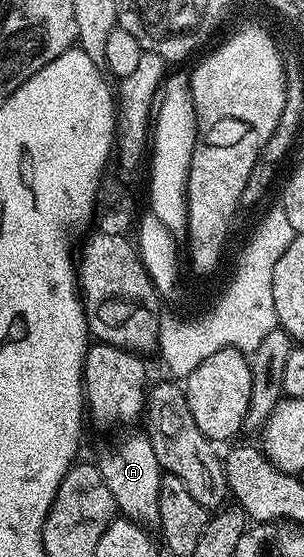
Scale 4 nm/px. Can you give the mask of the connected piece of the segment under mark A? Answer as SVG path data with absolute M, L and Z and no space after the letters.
M147 433L128 434L121 442L116 442L98 459L102 480L114 496L117 511L132 522L139 522L145 528L152 528L159 523L158 492L162 471L158 459L154 456L153 444L150 444Z

